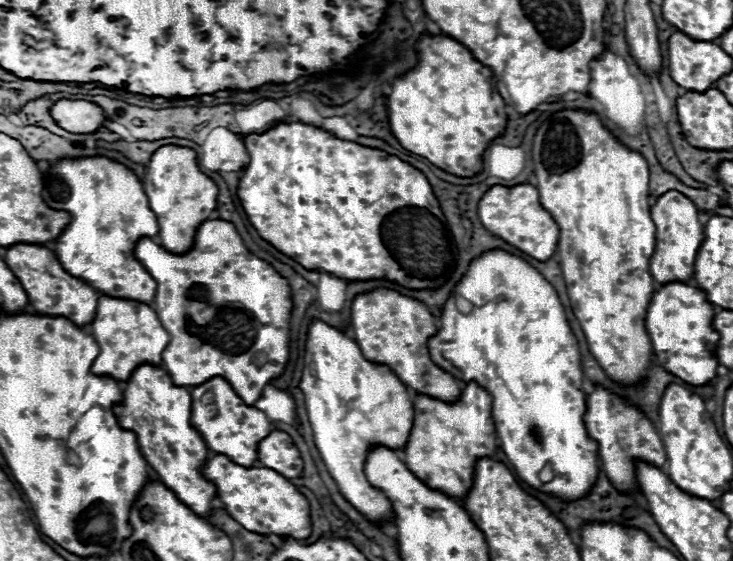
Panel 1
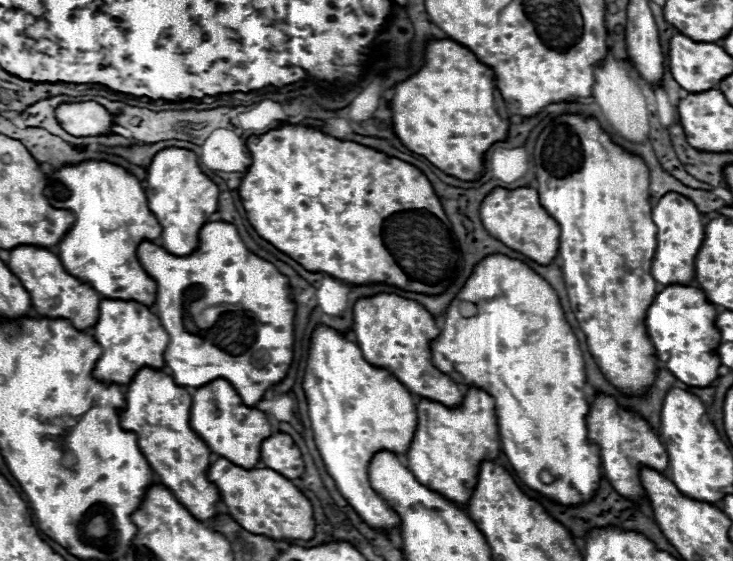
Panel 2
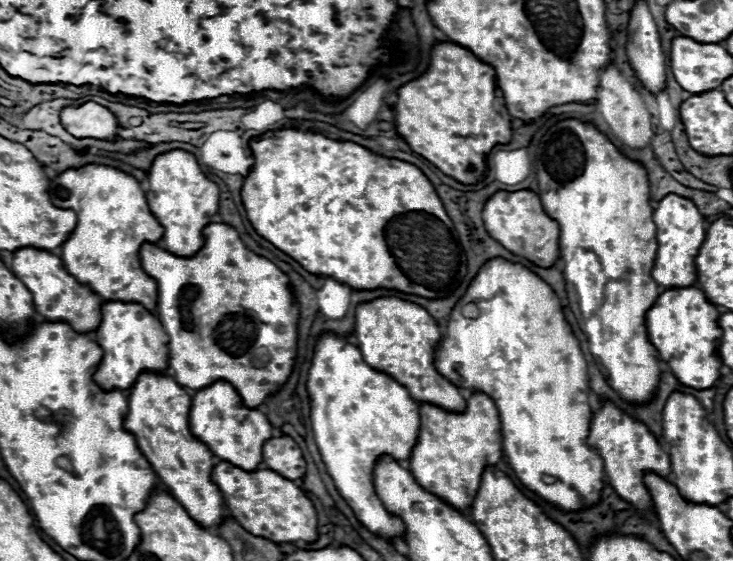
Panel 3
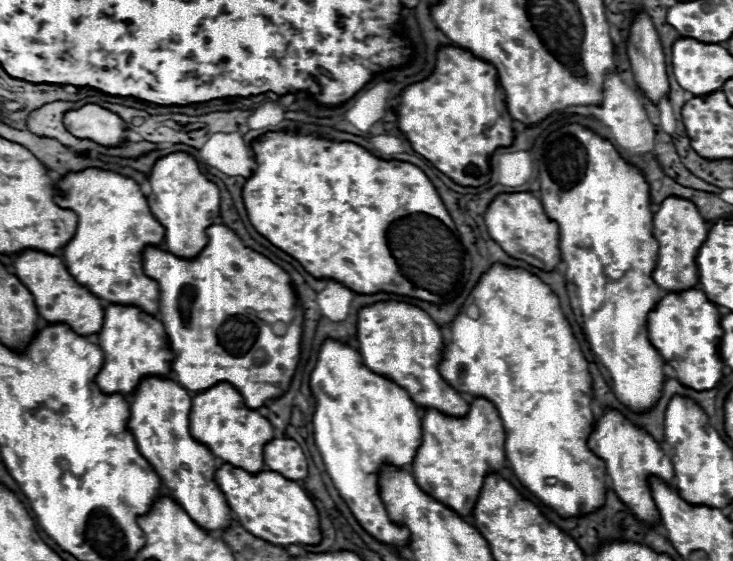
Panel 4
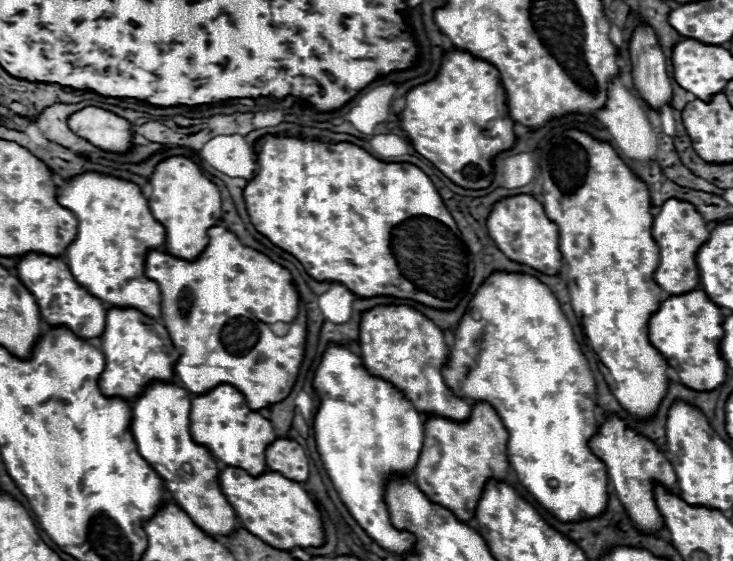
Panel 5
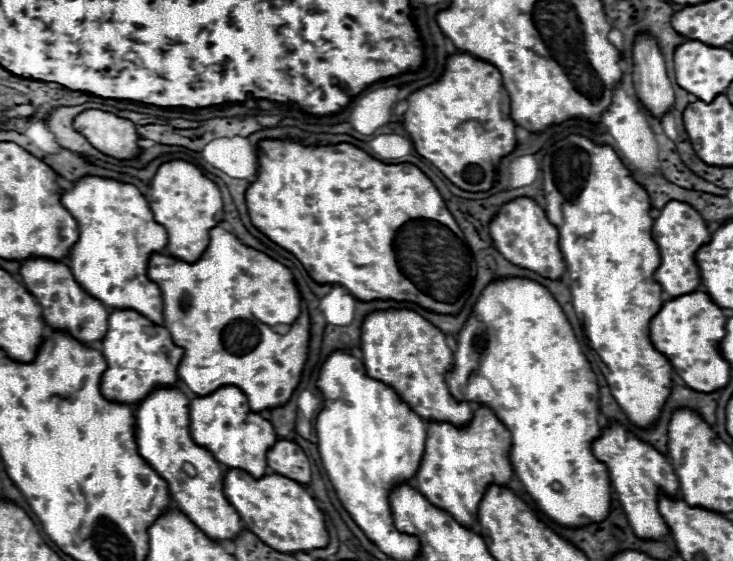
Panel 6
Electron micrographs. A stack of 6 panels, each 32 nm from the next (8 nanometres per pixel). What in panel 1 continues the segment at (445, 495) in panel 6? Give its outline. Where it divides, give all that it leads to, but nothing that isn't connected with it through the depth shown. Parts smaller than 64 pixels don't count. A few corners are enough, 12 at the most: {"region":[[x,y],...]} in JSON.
{"region":[[414,396],[408,470],[464,502],[498,448],[492,396]]}

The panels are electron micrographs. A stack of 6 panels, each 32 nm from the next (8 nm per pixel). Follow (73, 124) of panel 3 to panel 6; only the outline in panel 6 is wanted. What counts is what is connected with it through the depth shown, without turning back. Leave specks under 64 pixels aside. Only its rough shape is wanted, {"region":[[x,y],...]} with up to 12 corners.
{"region":[[84,110],[74,128],[106,156],[140,154],[136,124]]}

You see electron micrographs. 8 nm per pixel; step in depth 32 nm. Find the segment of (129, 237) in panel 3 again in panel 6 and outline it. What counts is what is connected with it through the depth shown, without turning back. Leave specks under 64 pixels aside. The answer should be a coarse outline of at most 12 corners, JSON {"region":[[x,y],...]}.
{"region":[[86,176],[68,266],[104,306],[164,326],[148,260],[168,234],[132,184]]}

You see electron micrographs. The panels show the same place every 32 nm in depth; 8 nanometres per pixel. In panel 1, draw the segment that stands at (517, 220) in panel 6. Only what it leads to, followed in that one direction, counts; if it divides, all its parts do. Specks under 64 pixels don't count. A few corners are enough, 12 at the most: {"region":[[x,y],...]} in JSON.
{"region":[[530,184],[492,186],[478,204],[488,232],[540,262],[558,224]]}

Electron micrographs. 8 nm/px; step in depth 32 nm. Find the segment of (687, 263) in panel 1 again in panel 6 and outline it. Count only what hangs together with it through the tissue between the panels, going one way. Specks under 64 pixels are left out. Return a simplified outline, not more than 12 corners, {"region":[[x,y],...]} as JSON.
{"region":[[672,200],[654,220],[656,282],[672,298],[702,284],[694,254],[704,218]]}

